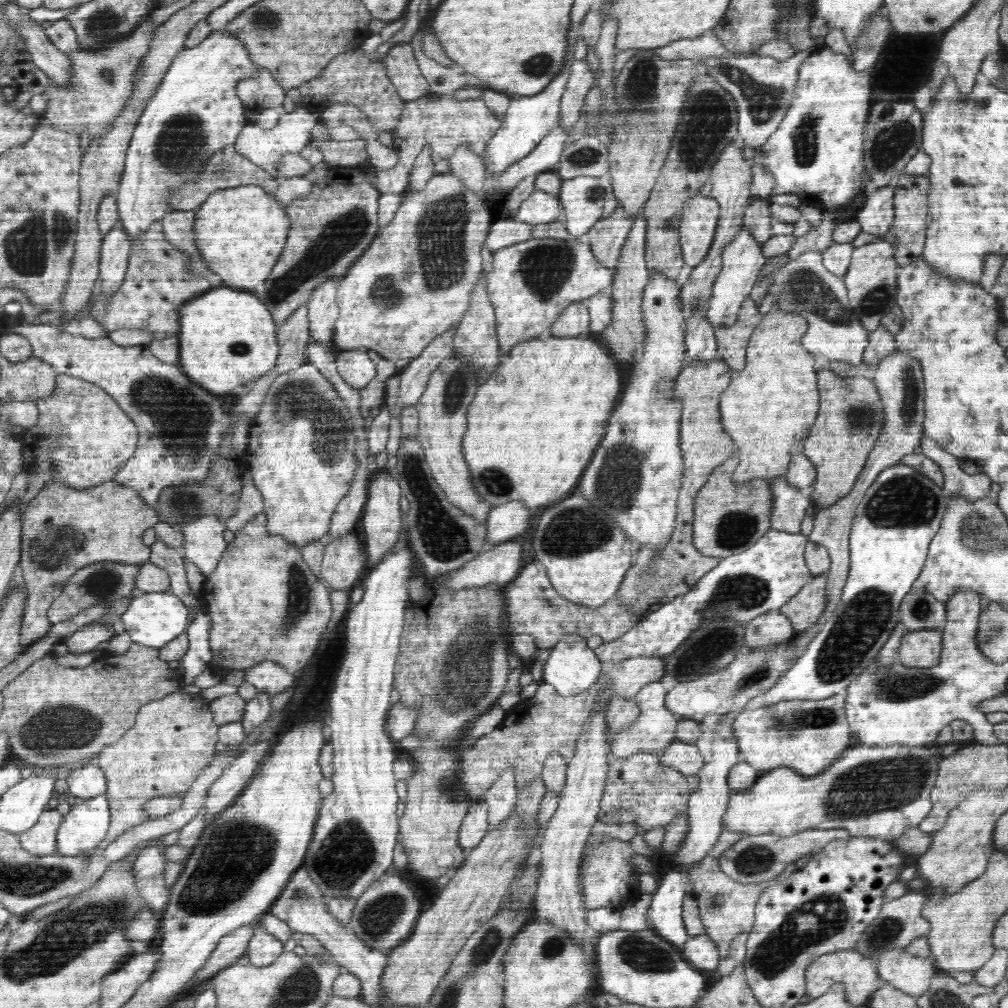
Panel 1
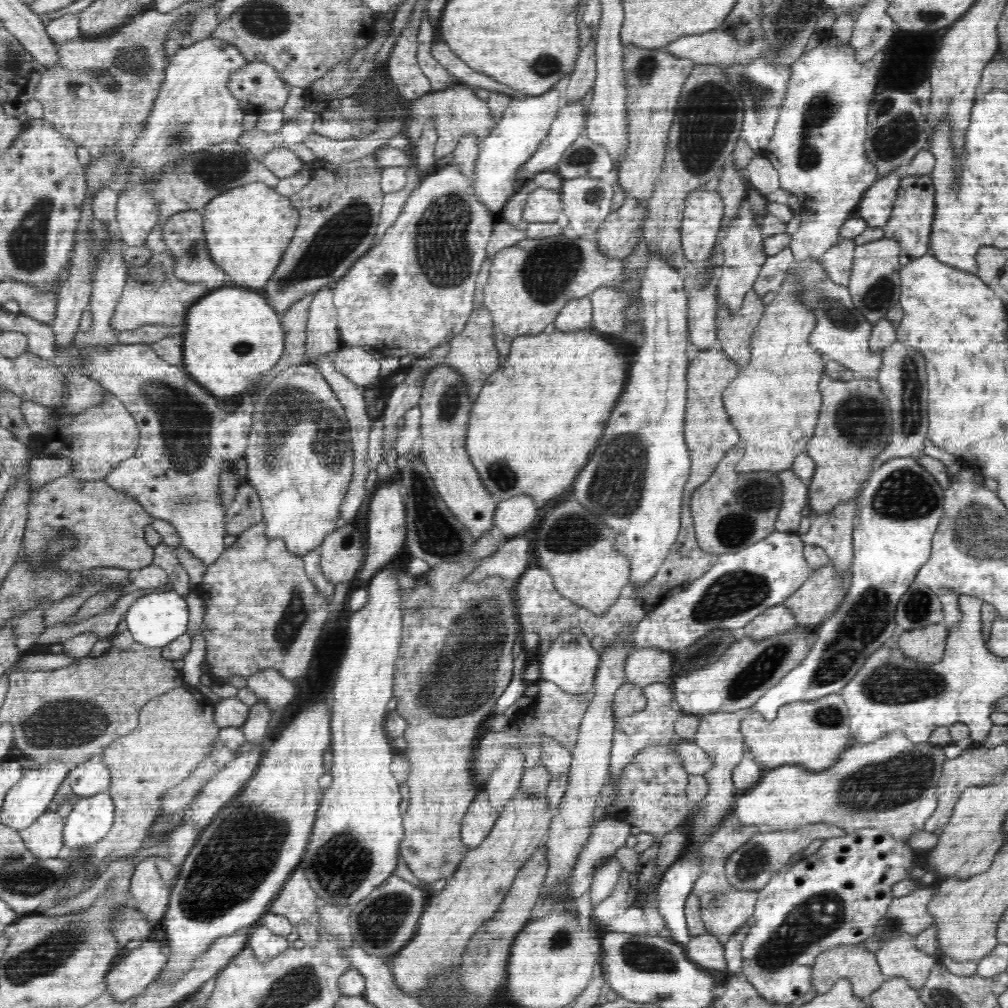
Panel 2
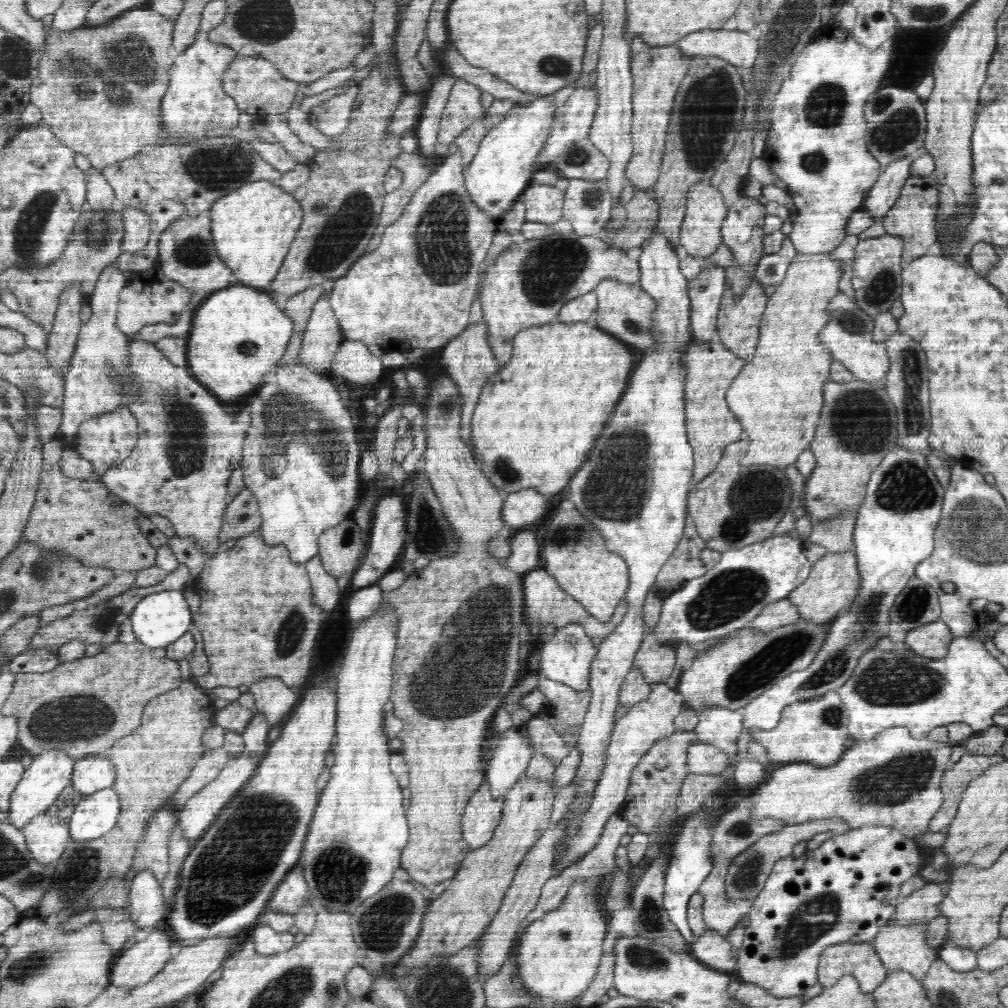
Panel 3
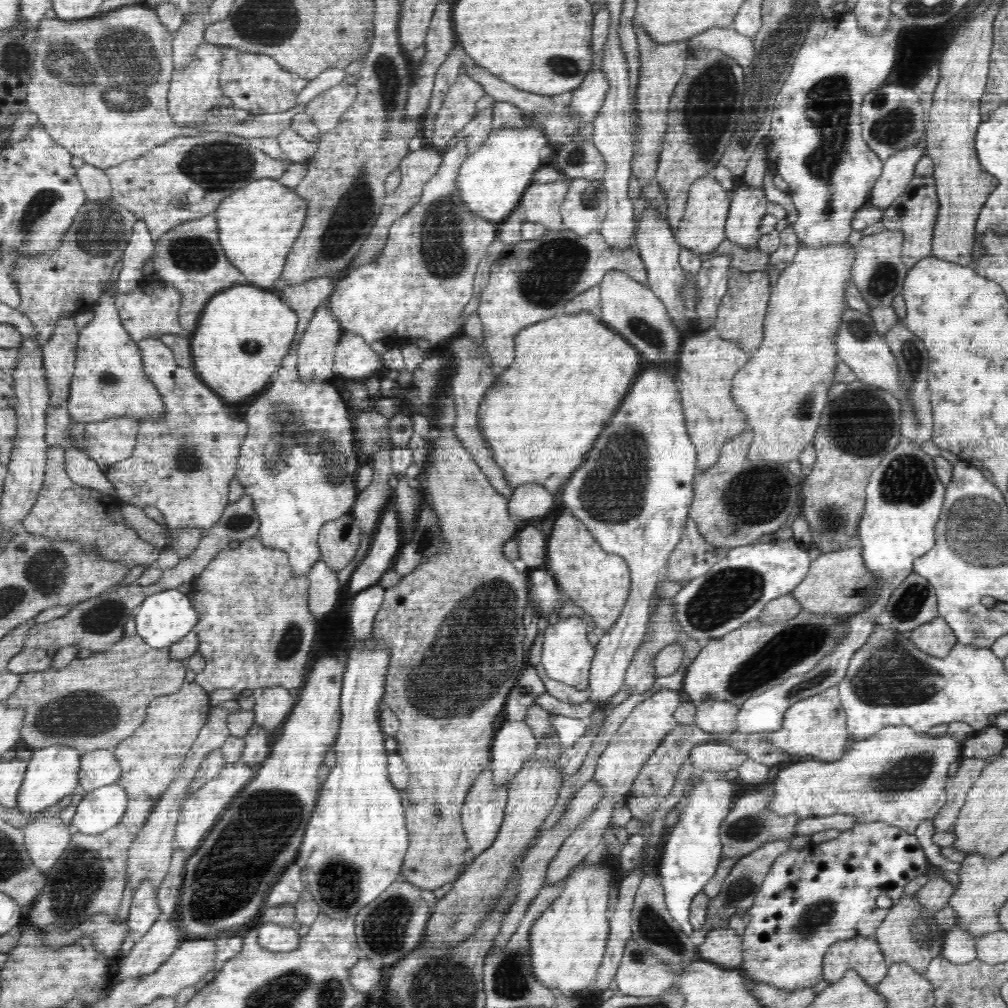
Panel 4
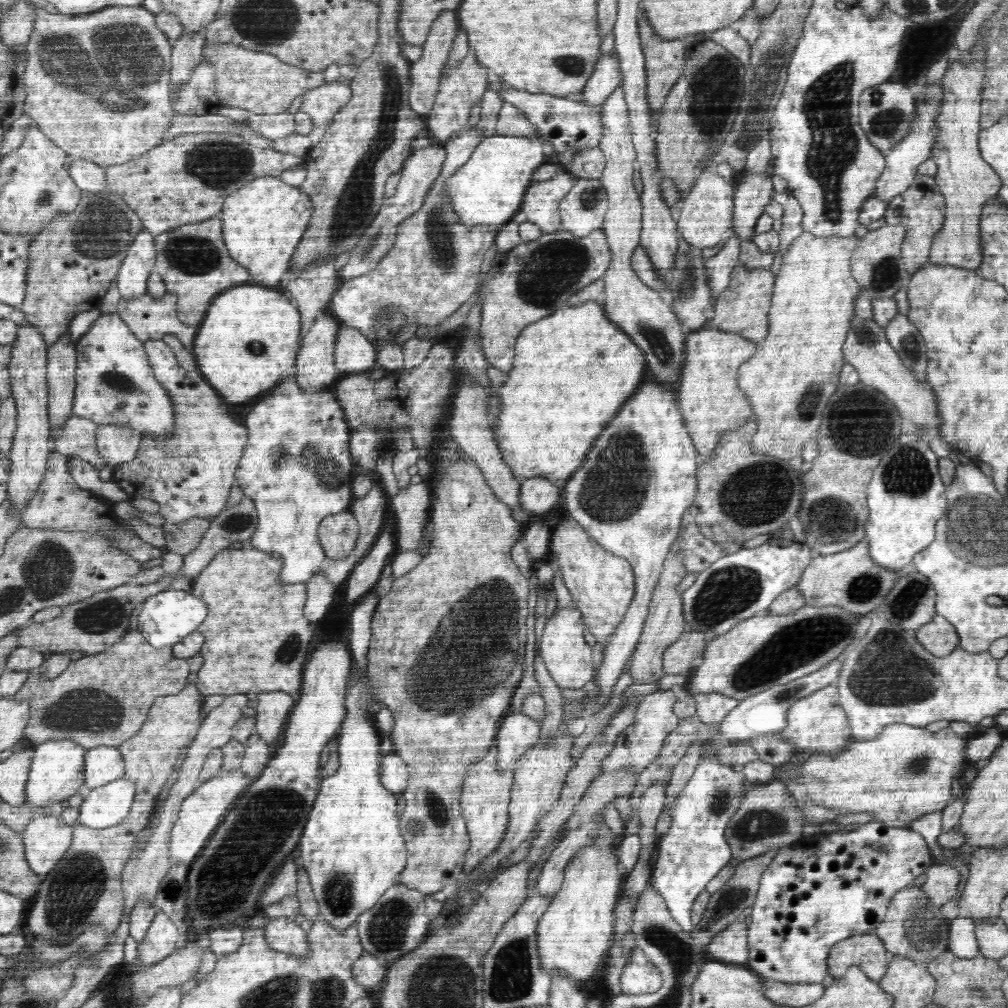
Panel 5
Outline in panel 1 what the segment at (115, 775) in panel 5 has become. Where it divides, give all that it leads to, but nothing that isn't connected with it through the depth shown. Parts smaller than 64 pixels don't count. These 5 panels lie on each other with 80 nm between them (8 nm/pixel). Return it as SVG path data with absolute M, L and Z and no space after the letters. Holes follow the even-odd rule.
M94 761L81 768L65 773L65 779L70 787L70 796L78 801L101 796L107 792L107 778L104 771Z

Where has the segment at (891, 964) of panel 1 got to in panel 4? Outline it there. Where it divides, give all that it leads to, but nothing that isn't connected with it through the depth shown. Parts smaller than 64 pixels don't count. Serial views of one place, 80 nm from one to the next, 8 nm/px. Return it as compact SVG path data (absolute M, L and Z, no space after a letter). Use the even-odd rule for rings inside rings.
M914 894L902 895L900 899L894 901L888 916L882 921L874 935L889 964L908 962L916 971L924 973L929 962L941 956L945 933L936 926L935 914L935 911L927 910L927 907L924 907Z

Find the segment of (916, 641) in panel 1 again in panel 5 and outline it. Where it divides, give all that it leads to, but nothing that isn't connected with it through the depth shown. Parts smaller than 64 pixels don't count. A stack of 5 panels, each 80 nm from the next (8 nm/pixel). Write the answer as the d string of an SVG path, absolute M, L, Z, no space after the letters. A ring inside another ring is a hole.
M938 614L928 624L915 629L915 636L924 649L940 657L948 656L960 642L954 625Z

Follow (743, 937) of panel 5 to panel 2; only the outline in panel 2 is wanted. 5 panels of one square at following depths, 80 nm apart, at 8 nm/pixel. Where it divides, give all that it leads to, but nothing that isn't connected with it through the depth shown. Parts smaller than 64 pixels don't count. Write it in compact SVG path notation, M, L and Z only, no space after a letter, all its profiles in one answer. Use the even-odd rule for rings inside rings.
M706 932L691 937L683 947L687 957L701 968L724 972L726 968L725 947L713 934Z

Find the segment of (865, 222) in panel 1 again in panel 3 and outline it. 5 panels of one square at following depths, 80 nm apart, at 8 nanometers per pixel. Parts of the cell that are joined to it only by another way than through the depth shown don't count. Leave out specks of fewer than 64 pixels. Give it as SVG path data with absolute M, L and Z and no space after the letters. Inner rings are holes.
M916 154L910 158L898 159L885 168L878 180L871 186L866 198L863 200L862 210L869 212L875 221L881 221L886 213L896 204L901 195L904 183L911 176L912 162Z

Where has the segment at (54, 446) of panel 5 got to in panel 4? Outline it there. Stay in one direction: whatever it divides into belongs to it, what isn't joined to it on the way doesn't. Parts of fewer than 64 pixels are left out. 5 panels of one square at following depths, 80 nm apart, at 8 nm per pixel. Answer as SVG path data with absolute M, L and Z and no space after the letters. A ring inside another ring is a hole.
M48 407L47 410L47 428L46 428L46 441L51 447L56 445L57 448L68 450L68 448L80 449L80 452L86 452L88 442L86 441L86 422L75 422L74 418L68 412L67 408L54 408Z

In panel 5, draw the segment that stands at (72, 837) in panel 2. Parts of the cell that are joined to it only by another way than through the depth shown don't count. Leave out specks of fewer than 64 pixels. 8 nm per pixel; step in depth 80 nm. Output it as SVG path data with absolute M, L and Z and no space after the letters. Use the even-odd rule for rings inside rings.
M125 777L92 789L79 806L77 823L94 829L114 826L128 816L135 796L136 783Z

